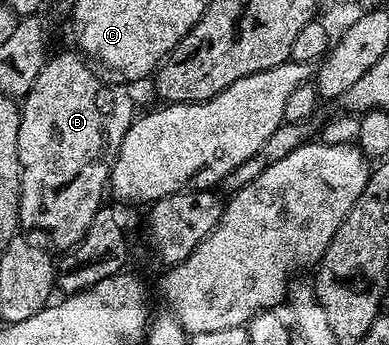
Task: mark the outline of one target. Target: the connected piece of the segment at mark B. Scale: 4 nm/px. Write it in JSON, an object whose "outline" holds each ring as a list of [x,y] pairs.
{"outline":[[[77,51],[74,52],[62,52],[59,56],[51,55],[47,59],[46,64],[40,70],[40,74],[36,74],[36,82],[32,82],[32,90],[28,90],[28,94],[21,101],[20,115],[18,117],[18,157],[20,158],[20,166],[22,167],[18,219],[23,229],[39,228],[40,231],[47,232],[50,235],[51,242],[56,247],[62,248],[61,250],[75,248],[84,238],[84,234],[88,234],[88,226],[92,226],[92,218],[96,218],[98,209],[103,207],[104,200],[102,200],[102,195],[107,195],[108,192],[110,165],[116,162],[118,151],[124,142],[124,134],[128,134],[128,126],[136,119],[134,100],[130,97],[129,90],[126,89],[129,87],[122,82],[109,84],[108,81],[101,80],[90,69],[92,67],[91,61],[85,55],[79,54]]]}

